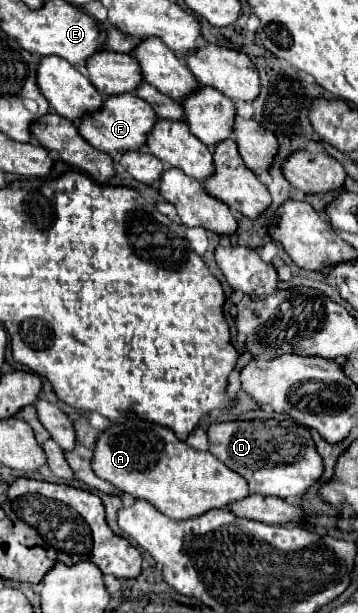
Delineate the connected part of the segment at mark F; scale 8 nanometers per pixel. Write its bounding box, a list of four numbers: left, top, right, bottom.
[79,93,157,153]

